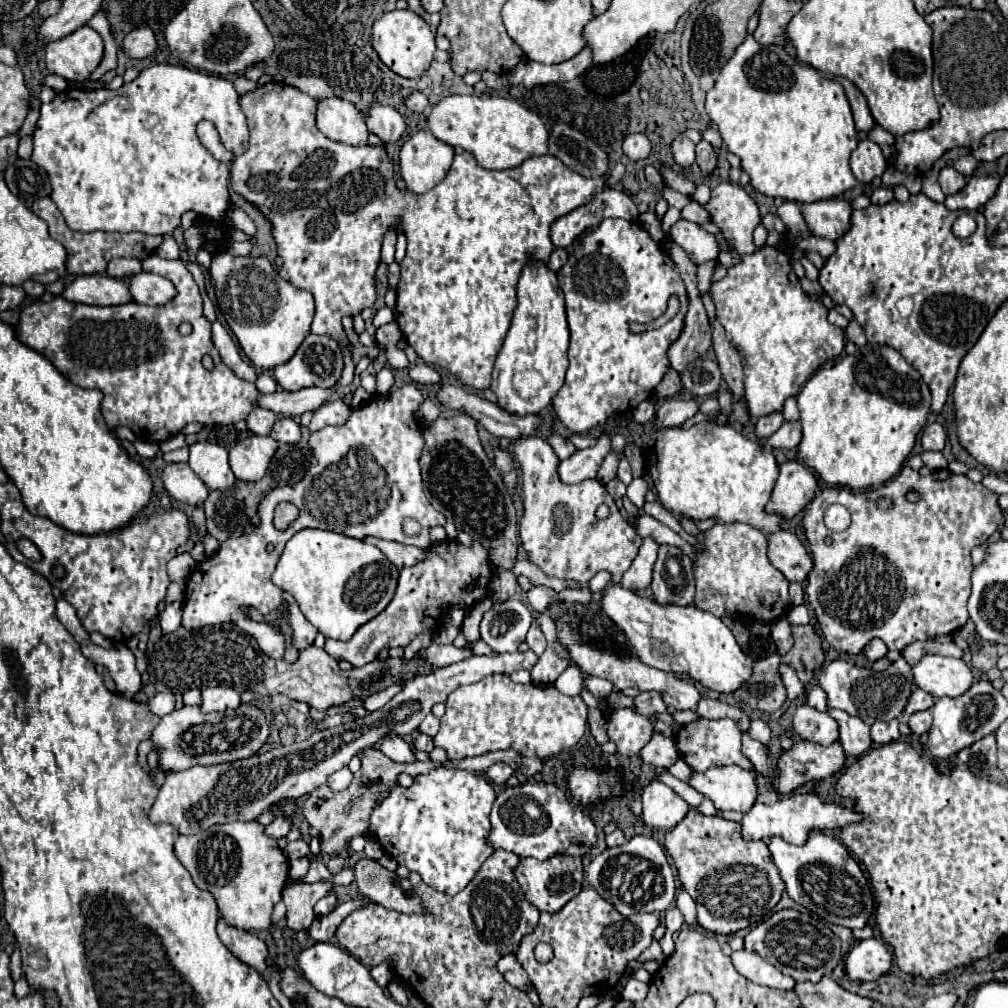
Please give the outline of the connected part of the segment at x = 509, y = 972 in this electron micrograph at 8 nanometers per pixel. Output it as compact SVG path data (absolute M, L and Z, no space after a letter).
M504 955L500 961L498 961L498 971L504 975L504 979L518 987L520 991L526 991L528 987L532 987L530 979L528 979L528 973L522 969L522 965L518 963L518 959L514 955Z

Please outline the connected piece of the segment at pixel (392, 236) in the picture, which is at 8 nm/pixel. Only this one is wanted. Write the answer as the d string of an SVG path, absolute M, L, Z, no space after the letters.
M388 229L384 235L384 245L382 245L382 261L384 263L394 261L394 249L396 249L396 229Z

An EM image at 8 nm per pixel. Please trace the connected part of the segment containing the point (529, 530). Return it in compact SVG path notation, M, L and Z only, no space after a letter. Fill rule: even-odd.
M530 435L524 439L514 441L514 457L520 465L522 475L522 495L524 495L524 517L520 521L520 539L524 545L524 551L528 553L528 559L536 563L546 575L558 577L558 579L570 579L570 581L590 581L594 573L606 569L612 573L612 581L620 583L624 571L630 567L632 559L636 557L636 551L640 549L642 537L636 537L636 531L628 521L620 515L614 499L608 495L606 487L596 481L588 479L576 485L568 485L558 477L558 455L552 451L552 447L546 443L546 439ZM600 503L606 503L610 507L610 517L604 521L596 519L596 507Z

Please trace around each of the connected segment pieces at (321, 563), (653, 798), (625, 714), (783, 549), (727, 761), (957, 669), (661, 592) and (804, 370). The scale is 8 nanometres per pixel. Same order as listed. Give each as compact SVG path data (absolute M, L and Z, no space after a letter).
M302 529L298 531L284 547L282 557L276 565L276 571L272 573L272 583L280 589L288 591L300 605L300 611L304 617L320 631L324 637L346 641L350 639L360 625L374 619L378 613L382 613L388 603L394 597L396 583L398 583L400 571L394 563L388 563L388 557L374 545L368 545L360 539L340 535L334 531L322 531L322 529Z
M654 779L642 789L642 809L642 819L648 827L672 829L686 817L690 805L666 783Z
M616 709L608 721L608 735L616 743L618 753L636 755L654 735L654 719L634 709Z
M784 529L768 537L768 559L788 581L802 583L812 569L812 559L806 547L794 533Z
M698 719L688 725L682 725L680 733L676 735L676 743L682 753L682 759L698 773L704 773L710 767L722 767L722 765L740 765L744 769L750 769L752 763L740 751L740 737L742 737L742 731L732 725L732 719L718 719L718 721Z
M926 655L912 671L914 683L934 697L960 697L974 683L972 667L956 657Z
M660 545L650 587L658 603L692 605L694 575L690 557L674 545Z
M760 247L752 255L742 255L742 263L728 269L728 275L714 283L712 299L716 303L716 315L726 329L728 341L744 359L744 401L750 417L758 419L782 411L788 397L798 395L800 387L830 359L844 351L844 329L832 325L826 319L826 307L810 301L802 291L798 277L794 275L788 253L778 247Z

